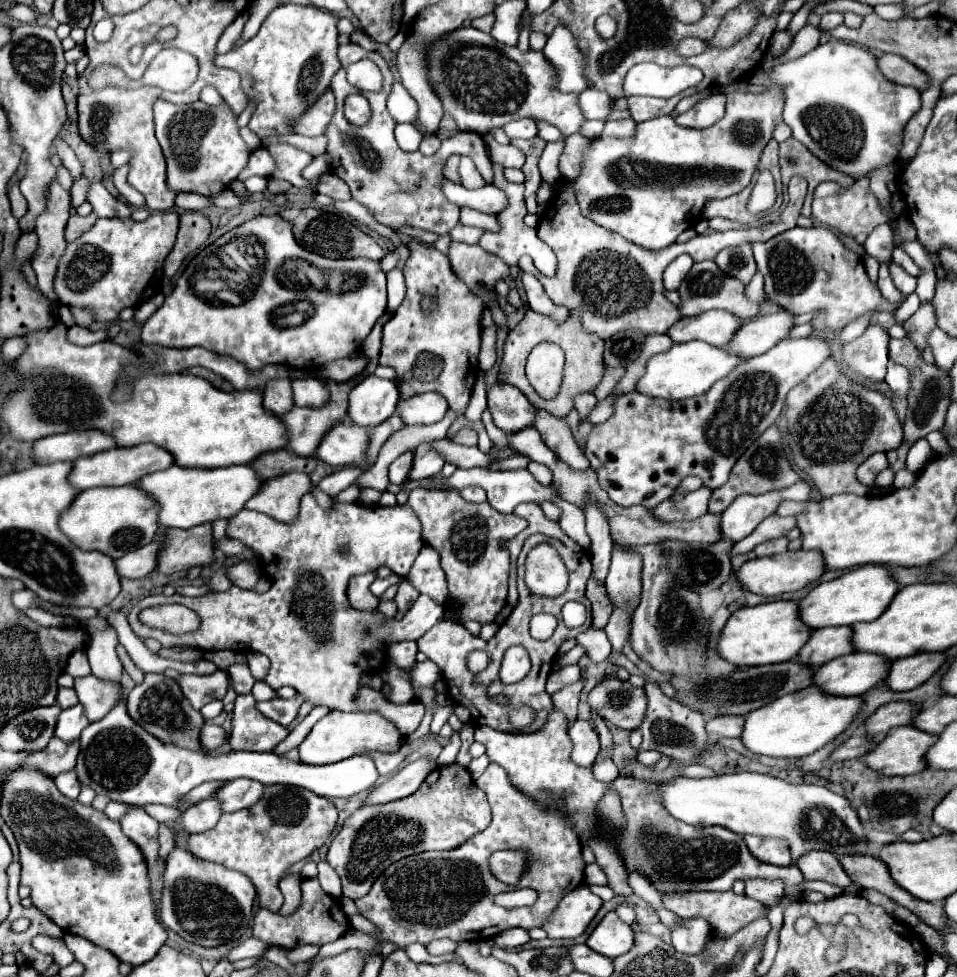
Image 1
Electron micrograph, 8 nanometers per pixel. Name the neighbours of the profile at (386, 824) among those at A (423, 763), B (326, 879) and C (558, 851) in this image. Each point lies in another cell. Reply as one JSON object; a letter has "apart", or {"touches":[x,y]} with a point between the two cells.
{"A":{"touches":[404,796]},"B":{"touches":[336,875]},"C":{"touches":[439,849]}}

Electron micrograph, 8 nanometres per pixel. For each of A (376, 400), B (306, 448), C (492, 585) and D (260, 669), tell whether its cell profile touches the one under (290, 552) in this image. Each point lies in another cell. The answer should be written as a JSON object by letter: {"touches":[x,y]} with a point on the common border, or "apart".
{"A":"apart","B":"apart","C":{"touches":[418,519]},"D":{"touches":[267,658]}}

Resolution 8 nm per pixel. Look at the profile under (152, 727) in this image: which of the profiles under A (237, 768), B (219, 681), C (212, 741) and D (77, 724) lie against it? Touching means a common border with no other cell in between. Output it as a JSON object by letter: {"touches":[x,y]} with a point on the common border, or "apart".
{"A":{"touches":[156,736]},"B":{"touches":[185,696]},"C":{"touches":[199,737]},"D":"apart"}

